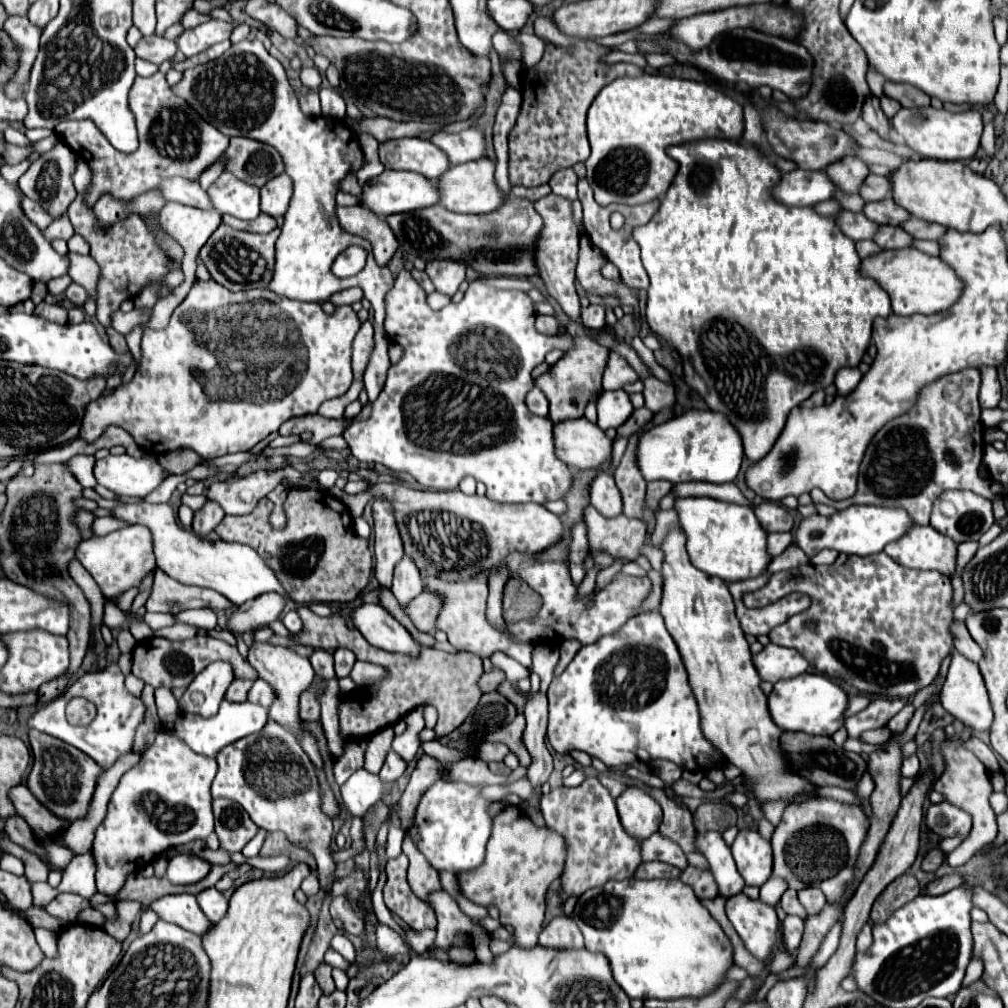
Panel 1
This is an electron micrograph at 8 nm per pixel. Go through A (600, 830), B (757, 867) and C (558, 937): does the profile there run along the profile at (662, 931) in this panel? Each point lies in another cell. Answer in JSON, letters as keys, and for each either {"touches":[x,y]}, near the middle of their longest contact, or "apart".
{"A":{"touches":[604,884]},"B":"apart","C":{"touches":[579,929]}}

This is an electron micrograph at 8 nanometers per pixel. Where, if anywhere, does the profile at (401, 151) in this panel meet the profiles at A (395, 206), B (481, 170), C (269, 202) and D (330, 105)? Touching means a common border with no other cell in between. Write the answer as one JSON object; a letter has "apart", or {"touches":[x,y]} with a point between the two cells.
{"A":{"touches":[414,172]},"B":{"touches":[444,173]},"C":"apart","D":"apart"}

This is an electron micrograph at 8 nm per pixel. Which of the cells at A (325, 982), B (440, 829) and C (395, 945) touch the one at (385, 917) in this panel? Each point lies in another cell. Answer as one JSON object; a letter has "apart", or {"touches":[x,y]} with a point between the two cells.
{"A":"apart","B":"apart","C":{"touches":[395,932]}}

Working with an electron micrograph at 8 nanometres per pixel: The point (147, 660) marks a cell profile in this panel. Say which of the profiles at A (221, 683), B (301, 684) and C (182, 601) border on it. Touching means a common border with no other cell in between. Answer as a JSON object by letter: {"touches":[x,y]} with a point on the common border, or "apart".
{"A":{"touches":[209,664]},"B":{"touches":[252,668]},"C":"apart"}

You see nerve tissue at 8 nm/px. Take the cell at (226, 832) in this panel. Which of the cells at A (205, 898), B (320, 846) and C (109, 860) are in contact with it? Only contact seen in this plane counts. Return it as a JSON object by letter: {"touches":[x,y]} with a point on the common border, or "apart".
{"A":"apart","B":{"touches":[241,807]},"C":{"touches":[212,814]}}

